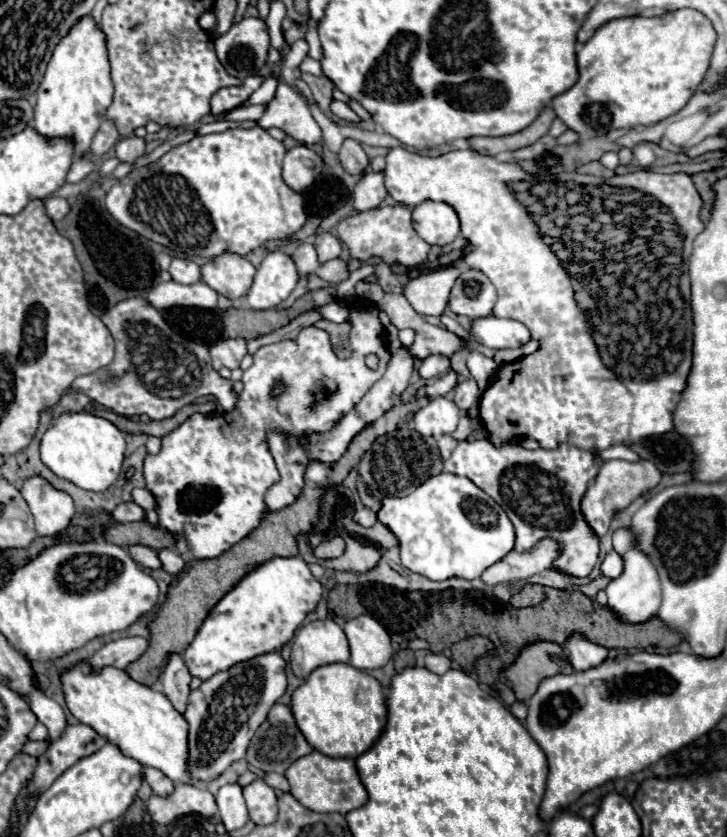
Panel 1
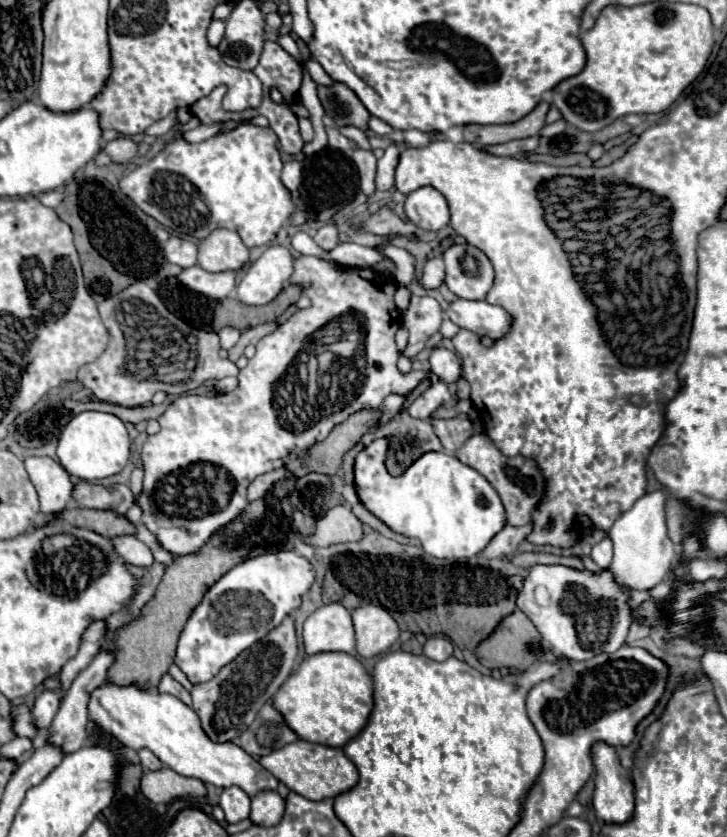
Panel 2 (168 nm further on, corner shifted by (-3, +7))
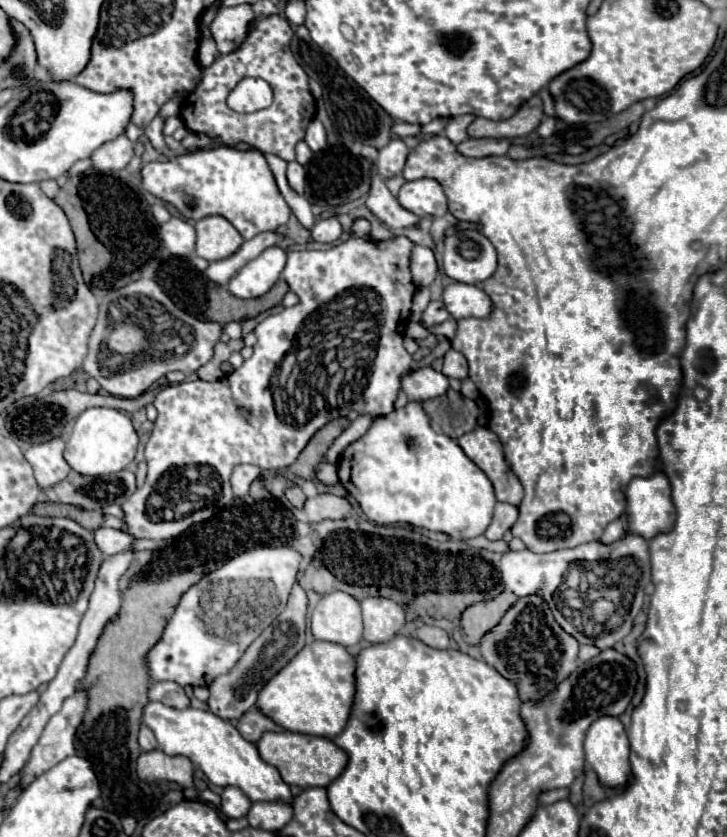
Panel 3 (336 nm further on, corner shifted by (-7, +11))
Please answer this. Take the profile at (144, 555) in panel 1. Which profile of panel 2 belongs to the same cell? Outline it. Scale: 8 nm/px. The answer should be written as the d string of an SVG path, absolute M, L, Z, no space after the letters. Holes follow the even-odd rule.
M117 536L117 538L113 538L113 548L125 564L145 566L145 568L153 564L153 554L151 554L149 546L145 546L135 536Z

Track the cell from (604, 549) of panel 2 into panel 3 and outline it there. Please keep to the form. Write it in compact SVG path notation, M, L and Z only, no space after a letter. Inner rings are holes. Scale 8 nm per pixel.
M623 514L623 516L619 516L617 520L613 520L613 522L605 528L605 532L603 532L603 536L601 536L601 542L603 542L603 544L613 544L615 540L619 540L619 538L625 534L625 528L627 528L627 516Z

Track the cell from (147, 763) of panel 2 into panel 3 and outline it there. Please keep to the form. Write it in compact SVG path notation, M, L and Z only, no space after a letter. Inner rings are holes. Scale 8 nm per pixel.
M141 726L141 730L139 730L139 746L141 746L143 752L151 752L151 750L157 748L157 740L155 740L155 736L149 732L147 726Z

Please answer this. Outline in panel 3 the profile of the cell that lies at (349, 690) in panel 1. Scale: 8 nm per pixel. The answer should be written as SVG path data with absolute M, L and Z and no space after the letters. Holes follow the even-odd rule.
M315 640L269 680L259 692L257 706L289 732L335 738L351 716L351 700L355 700L355 658L341 644Z

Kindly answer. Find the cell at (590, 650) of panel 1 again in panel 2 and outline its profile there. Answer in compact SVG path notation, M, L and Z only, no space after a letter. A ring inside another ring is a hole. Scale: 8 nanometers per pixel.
M535 564L529 568L527 576L523 578L523 586L517 590L517 608L523 610L527 614L527 618L535 624L535 628L539 630L541 638L559 654L563 654L569 660L589 660L601 652L615 652L617 648L621 648L625 644L629 626L633 624L633 616L631 616L631 606L629 606L629 594L631 590L619 582L615 582L613 572L609 568L601 570L599 574L589 572L589 570L575 570L569 566L561 566L561 564ZM569 586L583 586L585 588L585 598L587 600L595 600L595 602L603 602L609 612L605 612L605 616L583 616L583 594L577 596L577 602L573 602L575 606L571 606L569 602L565 604L567 598L567 588Z

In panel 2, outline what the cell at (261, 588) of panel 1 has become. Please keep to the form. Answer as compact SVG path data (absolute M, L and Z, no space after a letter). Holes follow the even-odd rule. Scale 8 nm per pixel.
M281 550L249 558L223 574L195 606L179 634L175 664L191 684L211 680L225 664L235 660L243 650L261 640L271 628L301 604L301 596L315 580L315 570L307 558Z

